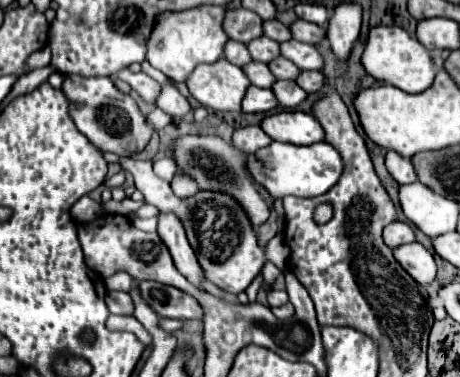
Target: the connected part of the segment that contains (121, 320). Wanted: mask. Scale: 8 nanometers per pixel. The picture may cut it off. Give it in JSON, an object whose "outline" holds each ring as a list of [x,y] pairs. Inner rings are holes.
{"outline":[[[110,315],[106,321],[106,327],[110,331],[123,330],[134,333],[145,346],[151,344],[150,334],[132,317],[132,315]]]}

